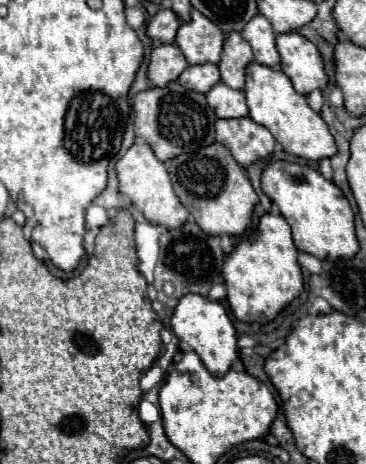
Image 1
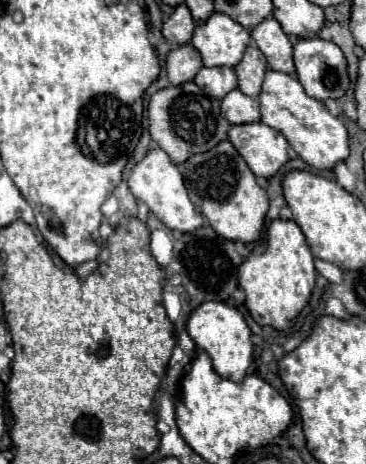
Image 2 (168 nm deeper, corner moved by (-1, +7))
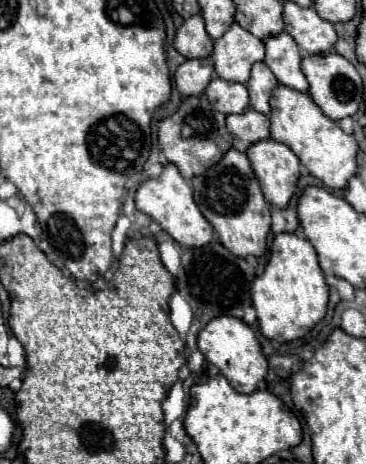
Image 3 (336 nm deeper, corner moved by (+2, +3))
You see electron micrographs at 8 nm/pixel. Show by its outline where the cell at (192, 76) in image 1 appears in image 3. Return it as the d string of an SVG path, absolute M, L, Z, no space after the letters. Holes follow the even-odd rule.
M213 77L205 89L207 99L211 101L213 109L219 113L243 113L249 105L247 87L243 83L223 81L221 77Z

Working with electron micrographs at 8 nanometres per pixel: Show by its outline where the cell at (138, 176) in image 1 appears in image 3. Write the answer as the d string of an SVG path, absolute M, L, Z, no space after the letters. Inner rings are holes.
M173 163L163 165L163 171L159 177L145 179L139 185L139 189L135 193L135 205L139 211L149 215L153 221L157 221L161 225L161 229L167 231L177 243L181 243L185 247L207 245L213 239L213 227L209 225L209 221L201 215L199 207L195 205L191 185L179 175L179 169Z

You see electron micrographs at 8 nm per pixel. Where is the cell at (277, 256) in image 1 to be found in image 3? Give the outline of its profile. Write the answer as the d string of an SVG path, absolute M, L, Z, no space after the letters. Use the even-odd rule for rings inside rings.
M295 233L275 235L269 249L269 261L263 273L251 283L251 303L257 313L261 333L267 339L275 339L279 343L303 337L317 321L323 319L327 311L327 299L329 287L317 263L313 245Z

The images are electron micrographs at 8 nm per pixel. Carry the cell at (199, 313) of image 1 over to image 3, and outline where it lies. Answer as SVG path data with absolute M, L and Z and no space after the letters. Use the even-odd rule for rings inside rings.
M221 315L221 317L211 319L205 325L205 329L199 331L197 347L205 355L205 359L209 363L213 363L221 371L221 375L227 377L229 385L239 393L255 391L259 381L263 381L265 375L267 375L267 359L261 353L261 345L255 339L253 329L237 317Z

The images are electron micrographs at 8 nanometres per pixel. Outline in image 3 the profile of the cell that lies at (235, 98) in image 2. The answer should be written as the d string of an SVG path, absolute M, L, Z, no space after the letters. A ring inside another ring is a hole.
M247 107L243 113L227 115L227 131L233 135L233 147L245 151L251 143L269 137L267 115Z

